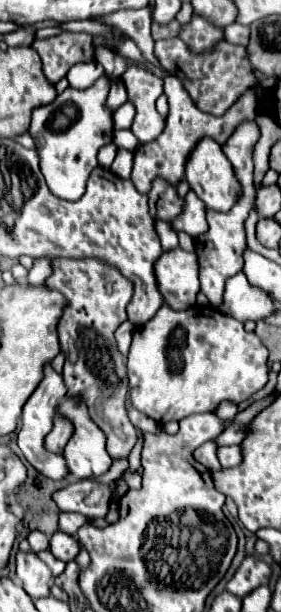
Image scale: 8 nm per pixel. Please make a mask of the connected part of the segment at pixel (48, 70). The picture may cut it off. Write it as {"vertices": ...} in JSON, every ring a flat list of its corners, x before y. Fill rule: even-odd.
{"vertices":[[61,33,57,37,37,39,33,47,43,61,43,75,49,83,57,83,65,77,71,65,91,61,89,33]]}

